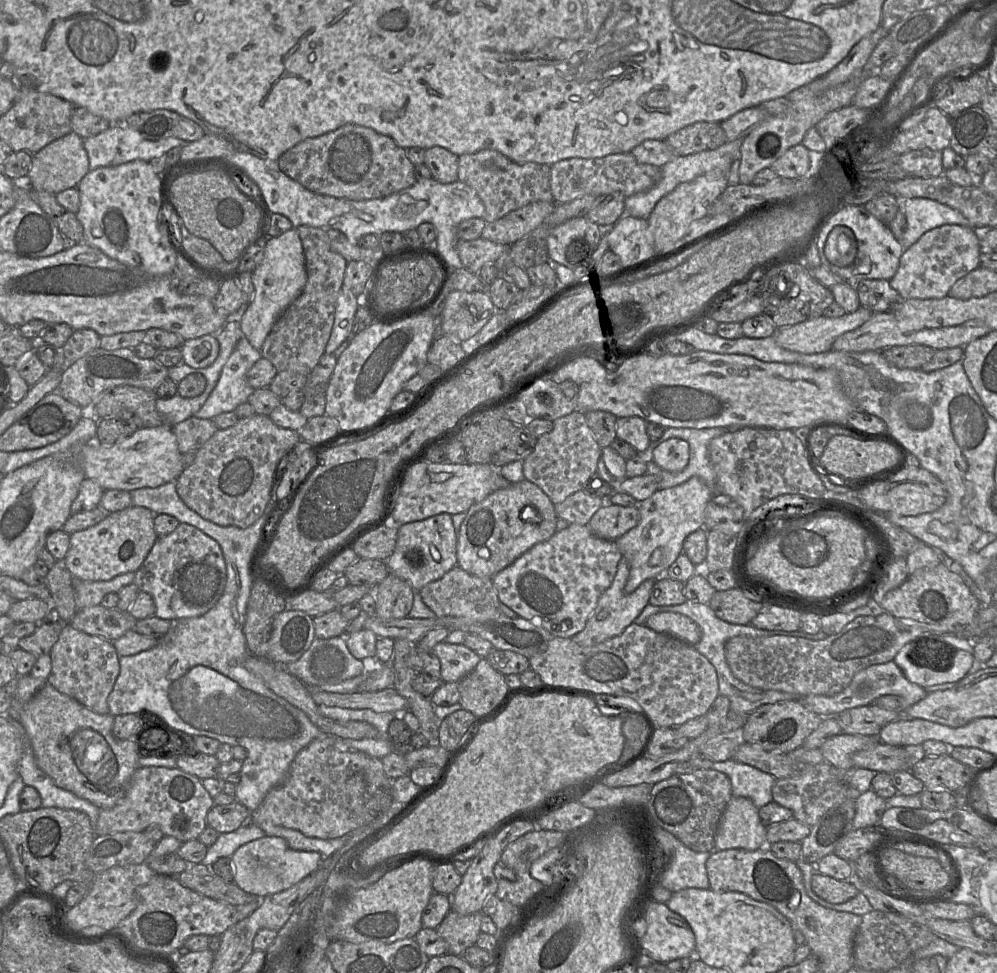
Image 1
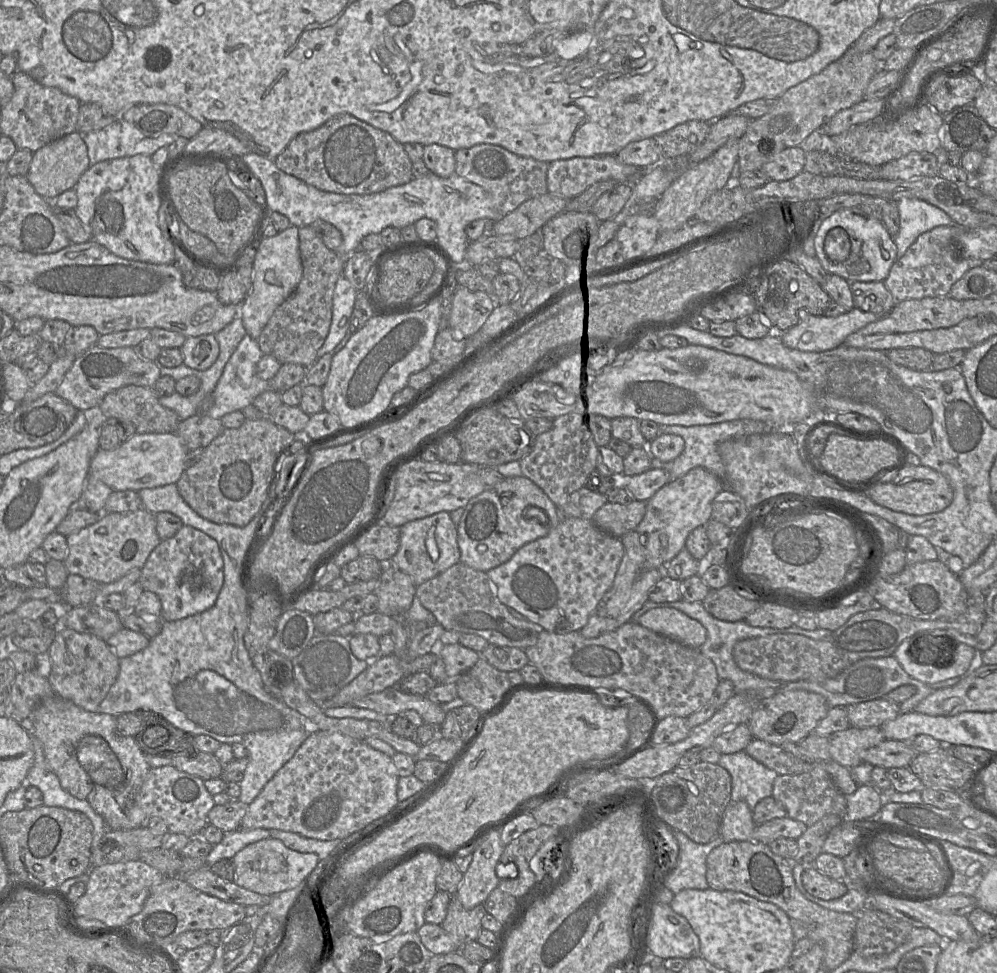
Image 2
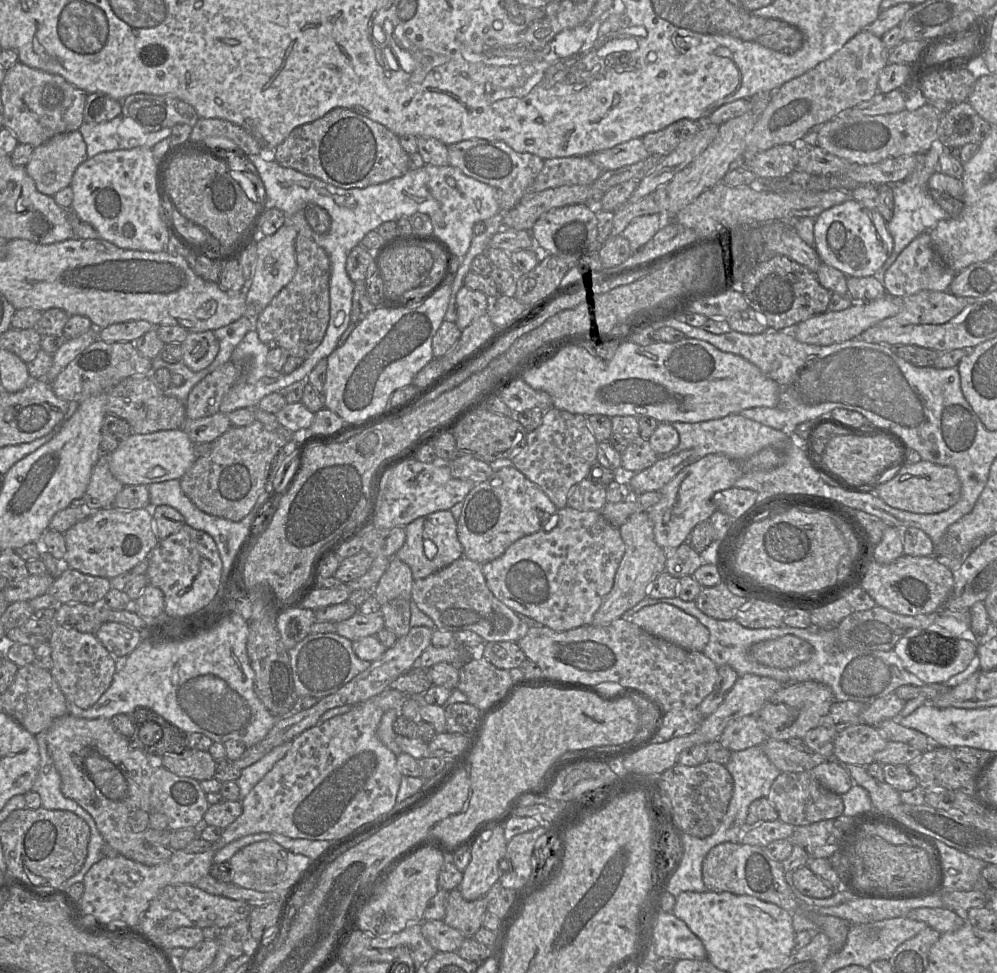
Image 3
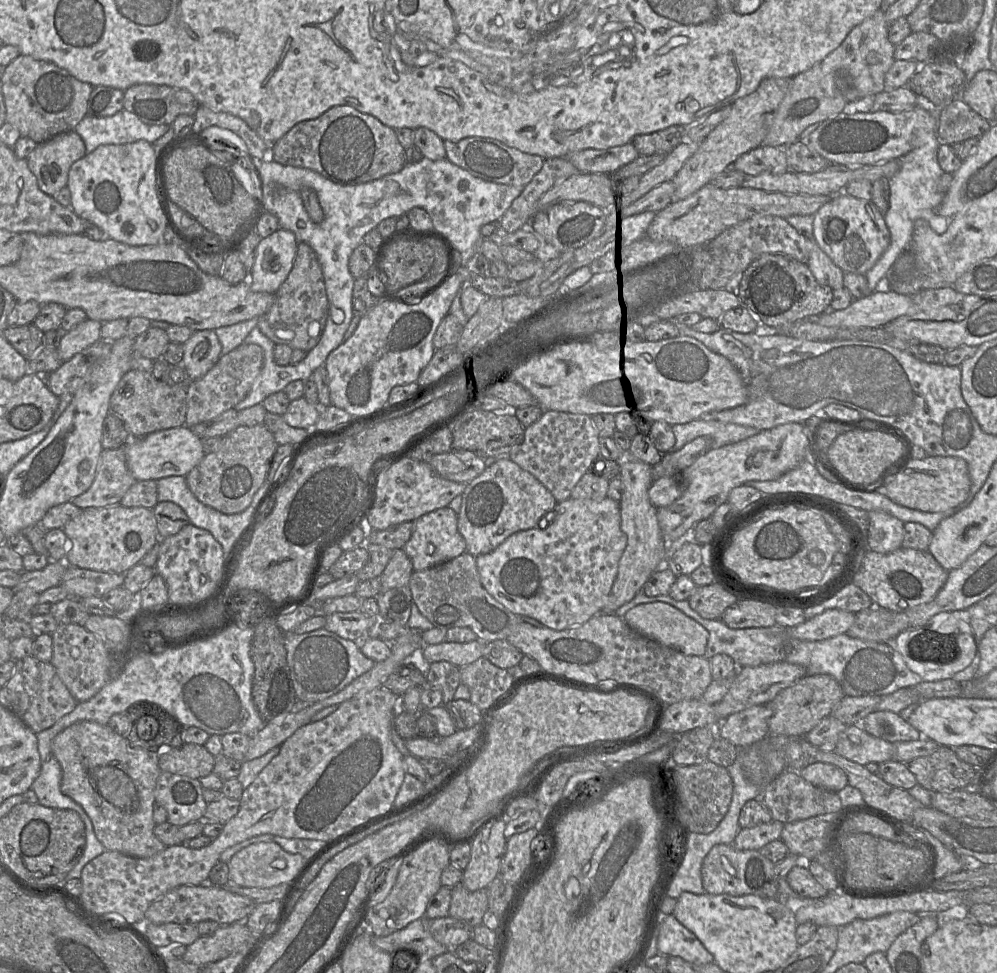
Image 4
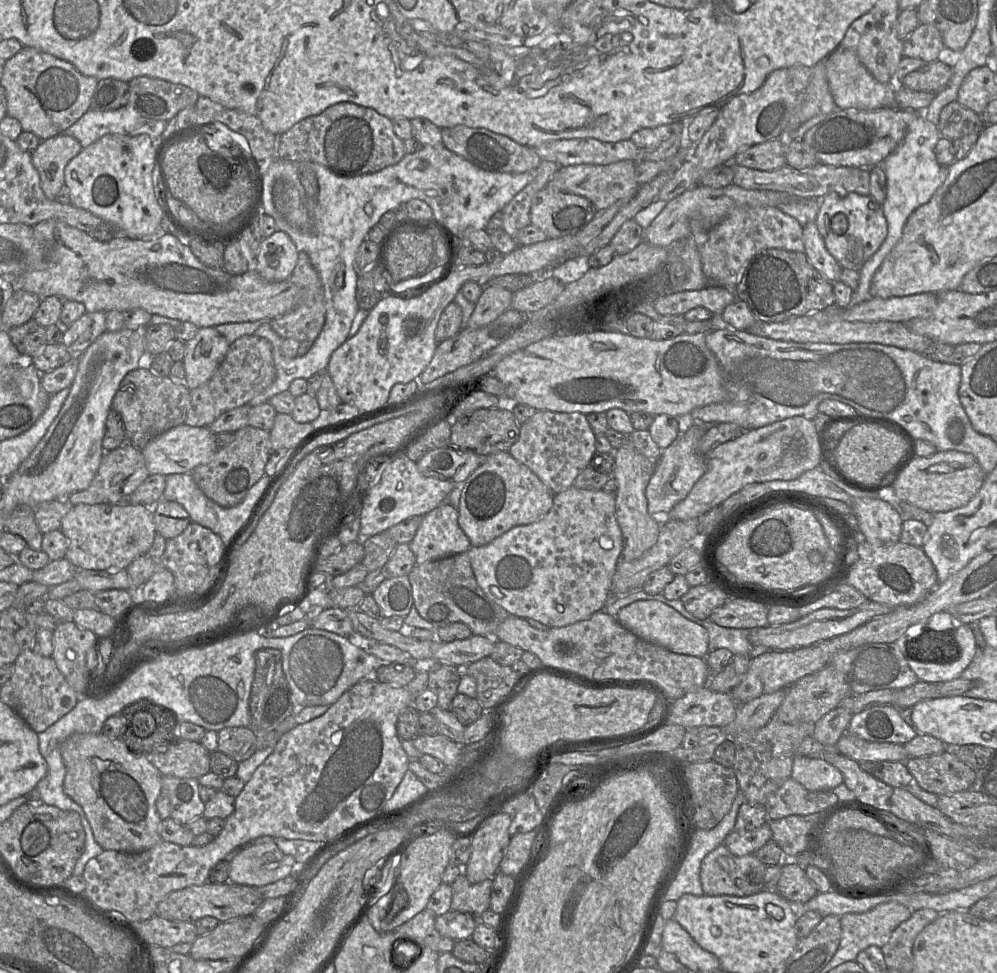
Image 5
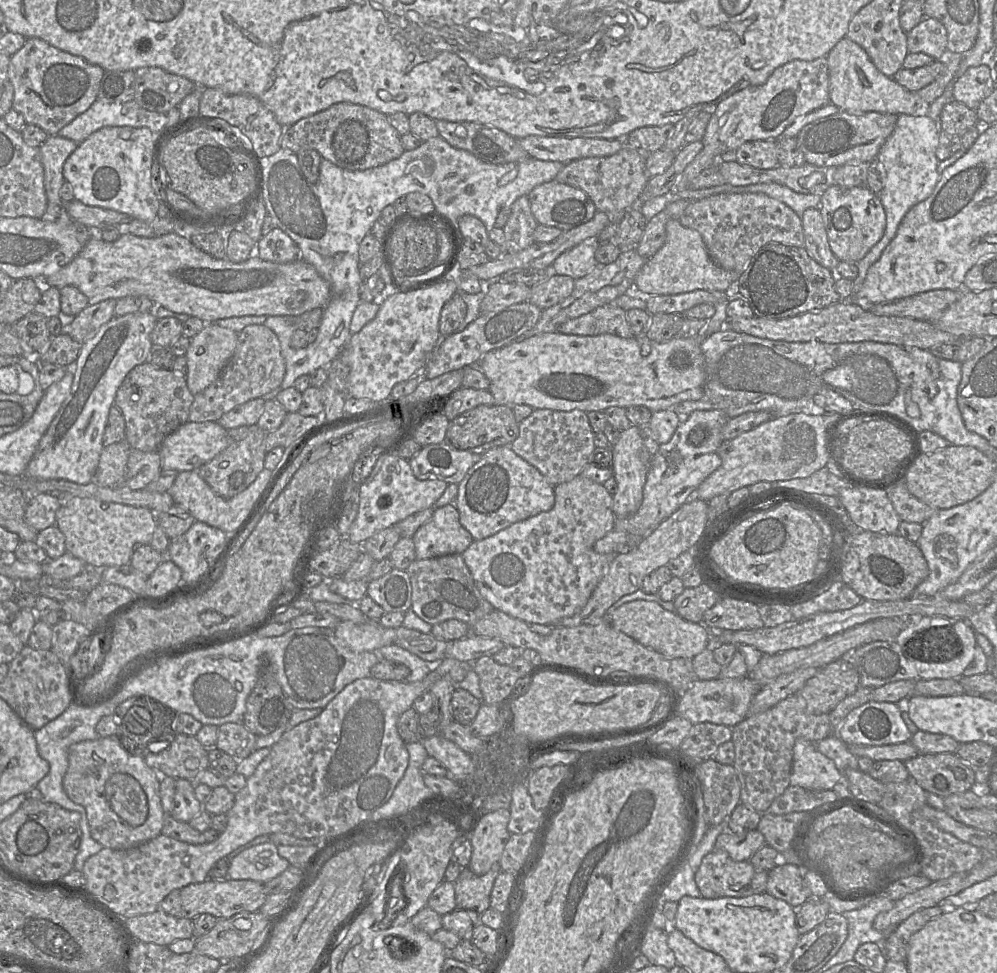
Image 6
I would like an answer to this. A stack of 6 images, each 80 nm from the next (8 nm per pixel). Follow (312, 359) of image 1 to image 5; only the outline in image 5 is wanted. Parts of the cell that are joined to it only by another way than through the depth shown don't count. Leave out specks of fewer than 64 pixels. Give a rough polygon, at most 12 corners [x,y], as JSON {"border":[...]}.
{"border":[[306,252],[289,280],[299,304],[270,320],[283,339],[314,342],[323,329],[323,284]]}

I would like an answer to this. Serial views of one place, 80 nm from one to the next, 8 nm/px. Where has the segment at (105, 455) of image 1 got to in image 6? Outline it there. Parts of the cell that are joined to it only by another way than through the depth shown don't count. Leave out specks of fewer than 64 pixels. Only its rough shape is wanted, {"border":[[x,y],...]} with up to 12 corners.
{"border":[[186,422],[158,448],[161,468],[197,470],[228,446],[218,422]]}

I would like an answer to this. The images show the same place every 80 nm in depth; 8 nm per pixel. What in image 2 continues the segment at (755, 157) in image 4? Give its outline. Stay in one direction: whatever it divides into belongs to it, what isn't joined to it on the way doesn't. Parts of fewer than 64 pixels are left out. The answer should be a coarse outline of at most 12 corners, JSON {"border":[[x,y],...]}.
{"border":[[788,147],[761,167],[769,179],[804,170],[806,152]]}

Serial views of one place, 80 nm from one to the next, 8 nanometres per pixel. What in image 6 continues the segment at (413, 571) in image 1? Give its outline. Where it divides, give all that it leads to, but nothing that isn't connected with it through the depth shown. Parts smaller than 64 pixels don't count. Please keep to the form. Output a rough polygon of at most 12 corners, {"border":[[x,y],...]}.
{"border":[[455,504],[412,537],[416,559],[462,554],[474,541]]}

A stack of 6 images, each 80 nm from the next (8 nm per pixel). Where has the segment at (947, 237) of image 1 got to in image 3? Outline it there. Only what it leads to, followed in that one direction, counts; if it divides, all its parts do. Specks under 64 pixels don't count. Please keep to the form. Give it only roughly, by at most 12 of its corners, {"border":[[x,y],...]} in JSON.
{"border":[[924,232],[883,277],[886,294],[949,291],[956,273]]}

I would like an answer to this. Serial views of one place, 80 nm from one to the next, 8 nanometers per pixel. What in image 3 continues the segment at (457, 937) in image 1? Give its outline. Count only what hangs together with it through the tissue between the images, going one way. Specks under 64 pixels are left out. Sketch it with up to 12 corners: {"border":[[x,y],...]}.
{"border":[[449,891],[443,921],[472,938],[482,927],[485,896]]}

